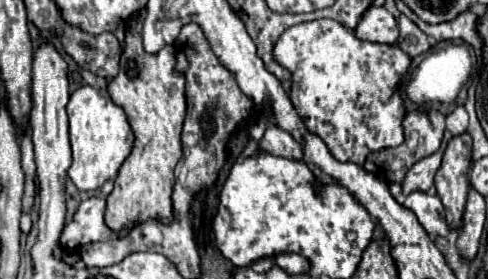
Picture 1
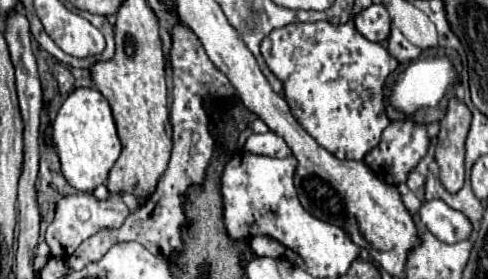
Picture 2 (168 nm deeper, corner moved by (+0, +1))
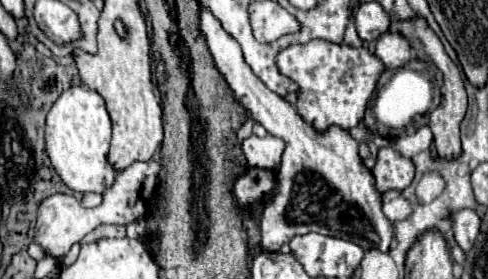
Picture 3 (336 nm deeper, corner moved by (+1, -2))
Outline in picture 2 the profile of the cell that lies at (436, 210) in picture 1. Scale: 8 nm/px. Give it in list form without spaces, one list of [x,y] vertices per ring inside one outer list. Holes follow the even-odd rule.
[[[442,199],[426,201],[420,207],[420,219],[424,227],[444,243],[464,241],[472,233],[470,219],[464,213],[448,207]]]

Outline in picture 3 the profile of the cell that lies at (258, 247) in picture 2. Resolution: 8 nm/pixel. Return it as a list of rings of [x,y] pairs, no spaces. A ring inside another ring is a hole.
[[[199,4],[199,30],[203,32],[213,62],[239,104],[259,122],[269,134],[285,140],[285,152],[277,170],[277,192],[265,204],[261,216],[261,246],[265,252],[277,252],[297,234],[325,234],[359,244],[363,250],[377,248],[389,252],[393,242],[393,222],[383,214],[381,192],[375,186],[375,176],[365,168],[359,156],[359,144],[349,132],[329,128],[325,136],[317,136],[309,124],[297,116],[295,108],[281,96],[267,90],[257,74],[245,64],[241,46],[223,30],[221,22]],[[277,216],[285,224],[277,224]]]

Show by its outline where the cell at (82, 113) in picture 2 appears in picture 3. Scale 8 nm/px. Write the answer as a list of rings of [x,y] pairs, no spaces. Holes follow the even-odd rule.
[[[75,86],[59,96],[47,114],[45,142],[55,172],[73,192],[103,192],[109,184],[113,184],[115,170],[107,162],[111,120],[103,98],[95,90]]]

